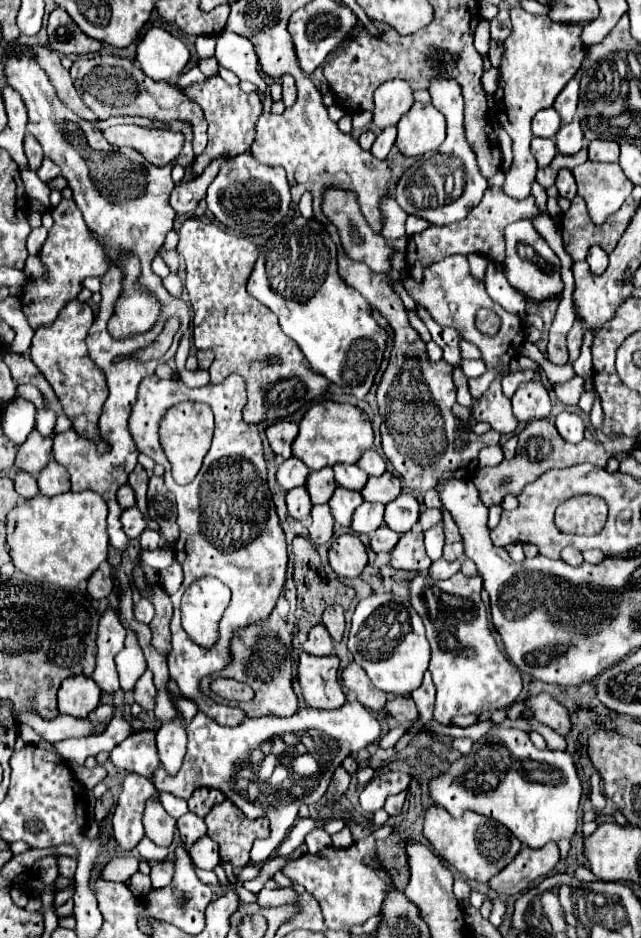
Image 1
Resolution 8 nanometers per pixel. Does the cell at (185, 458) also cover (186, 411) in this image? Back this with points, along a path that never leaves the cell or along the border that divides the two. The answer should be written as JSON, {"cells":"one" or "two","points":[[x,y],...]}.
{"cells":"one","points":[[189,417]]}

